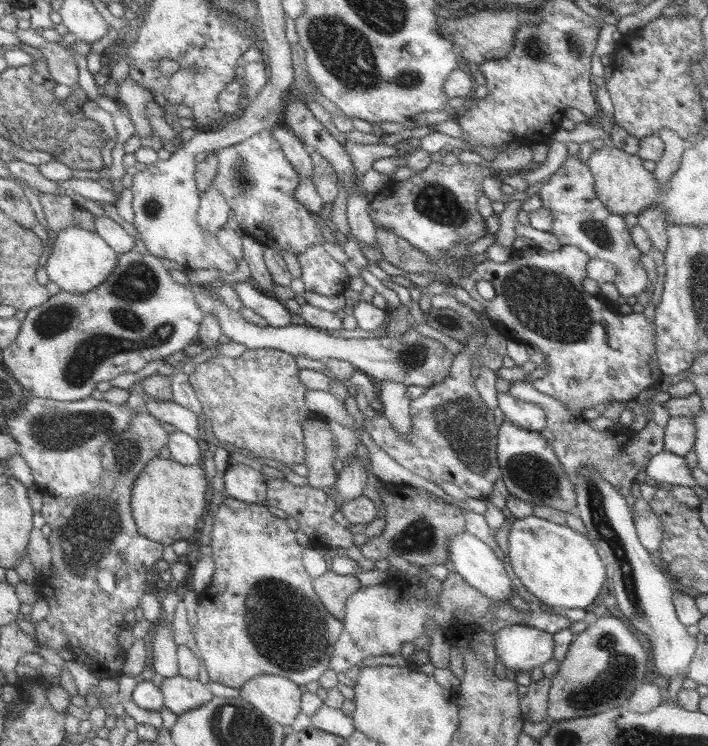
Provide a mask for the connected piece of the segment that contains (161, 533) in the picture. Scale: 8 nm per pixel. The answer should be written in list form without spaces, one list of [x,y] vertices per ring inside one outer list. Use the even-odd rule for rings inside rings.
[[[172,457],[155,458],[146,467],[134,488],[132,506],[141,534],[166,547],[174,547],[178,541],[190,540],[198,532],[198,524],[208,512],[210,487],[205,467],[188,466]]]

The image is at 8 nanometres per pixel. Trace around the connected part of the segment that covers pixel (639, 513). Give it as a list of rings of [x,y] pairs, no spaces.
[[[643,498],[634,502],[633,522],[639,542],[649,553],[657,554],[664,536],[664,523],[652,512],[648,502]]]

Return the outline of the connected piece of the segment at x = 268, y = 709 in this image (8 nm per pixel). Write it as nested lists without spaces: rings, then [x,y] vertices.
[[[275,674],[262,675],[240,690],[240,696],[284,726],[292,726],[298,714],[303,712],[302,686],[294,679]]]

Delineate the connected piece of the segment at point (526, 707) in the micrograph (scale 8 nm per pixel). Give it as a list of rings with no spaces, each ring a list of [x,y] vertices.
[[[544,677],[527,686],[528,691],[520,699],[522,718],[527,722],[547,721],[550,679]]]

